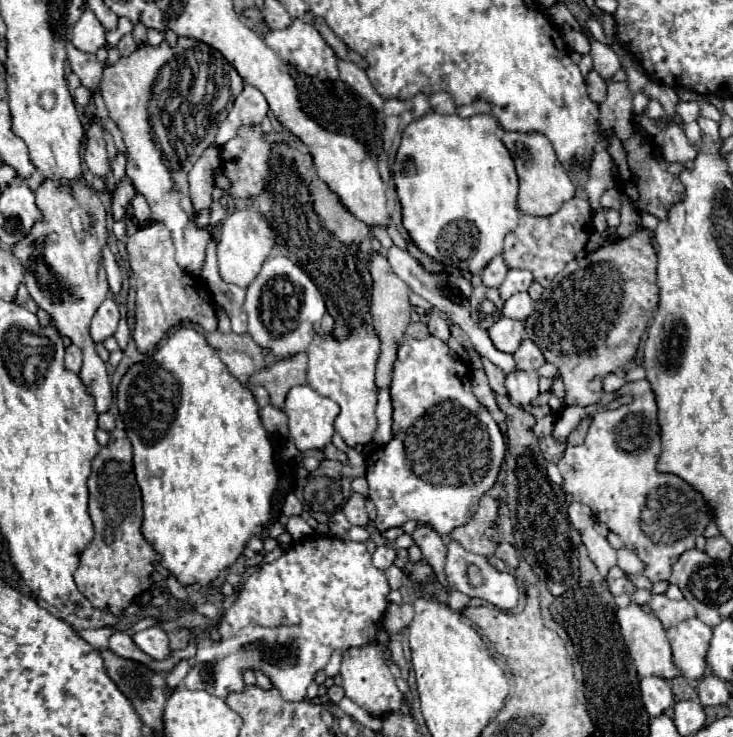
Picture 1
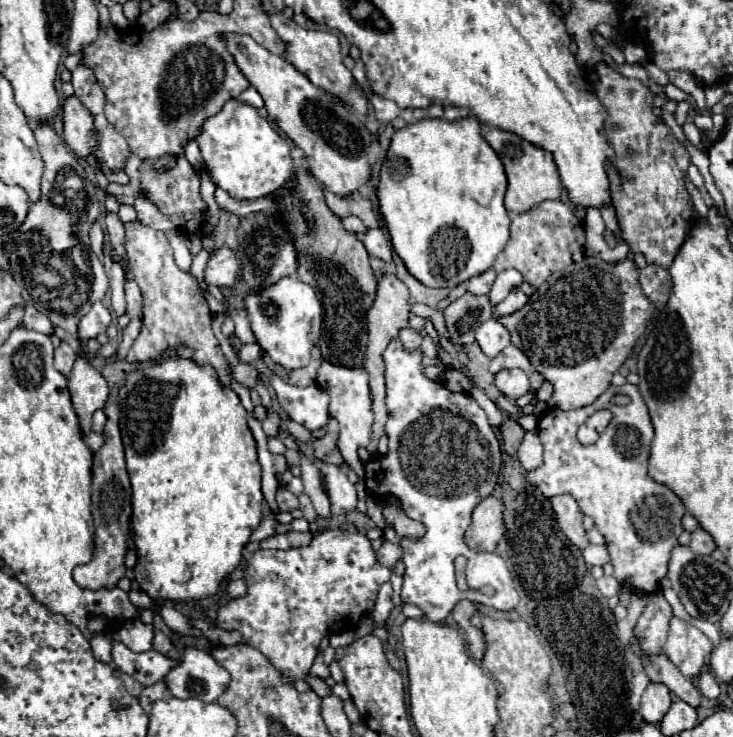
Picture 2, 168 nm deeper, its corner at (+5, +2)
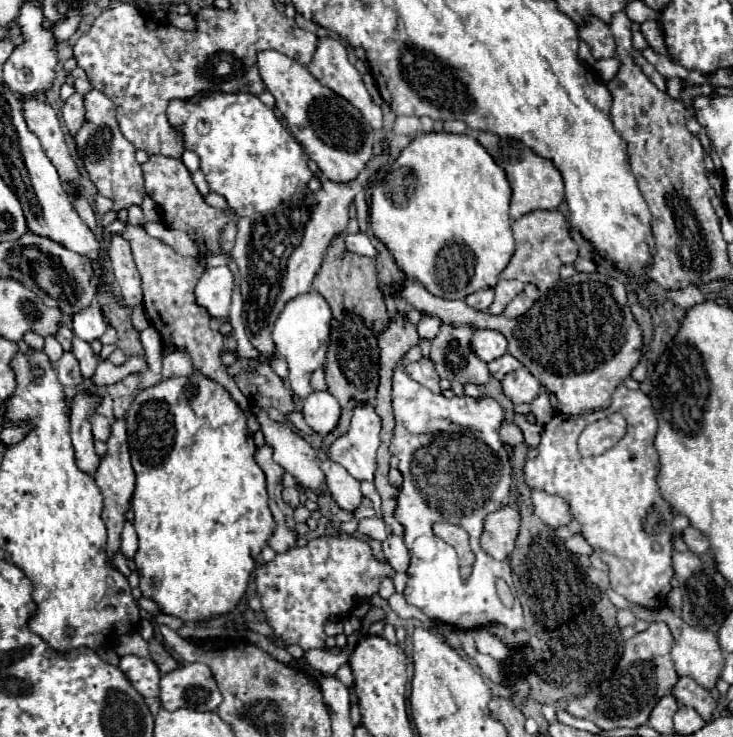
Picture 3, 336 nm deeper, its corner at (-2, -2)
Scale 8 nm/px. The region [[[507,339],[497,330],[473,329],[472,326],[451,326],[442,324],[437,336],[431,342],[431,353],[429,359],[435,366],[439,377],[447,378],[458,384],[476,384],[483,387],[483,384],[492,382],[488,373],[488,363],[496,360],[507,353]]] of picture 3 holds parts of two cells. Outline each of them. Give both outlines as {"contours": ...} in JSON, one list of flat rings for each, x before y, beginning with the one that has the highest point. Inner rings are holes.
{"contours":[[[442,324,431,342,429,359,439,377,458,384,483,384,492,382,488,363,481,361,471,346,472,326]],[[474,329,471,346,475,354,485,363,496,360,507,353,507,339,497,330]]]}

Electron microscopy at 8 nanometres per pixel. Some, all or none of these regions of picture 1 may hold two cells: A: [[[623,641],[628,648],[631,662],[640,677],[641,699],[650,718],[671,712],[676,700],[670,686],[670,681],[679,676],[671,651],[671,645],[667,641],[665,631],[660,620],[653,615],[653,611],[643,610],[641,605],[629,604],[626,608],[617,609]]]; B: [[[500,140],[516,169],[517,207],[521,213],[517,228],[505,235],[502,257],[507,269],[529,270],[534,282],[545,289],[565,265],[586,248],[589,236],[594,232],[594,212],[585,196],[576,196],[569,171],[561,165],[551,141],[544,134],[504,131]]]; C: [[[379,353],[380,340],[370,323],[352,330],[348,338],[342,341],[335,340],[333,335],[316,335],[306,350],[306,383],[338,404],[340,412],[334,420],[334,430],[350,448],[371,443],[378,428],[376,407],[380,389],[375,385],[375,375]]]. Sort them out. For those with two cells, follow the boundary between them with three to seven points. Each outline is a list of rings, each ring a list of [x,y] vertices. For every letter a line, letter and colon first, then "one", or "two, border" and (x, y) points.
A: two, border (640, 677), (656, 675), (669, 681)
B: two, border (575, 196), (567, 199), (548, 215), (521, 214)
C: one

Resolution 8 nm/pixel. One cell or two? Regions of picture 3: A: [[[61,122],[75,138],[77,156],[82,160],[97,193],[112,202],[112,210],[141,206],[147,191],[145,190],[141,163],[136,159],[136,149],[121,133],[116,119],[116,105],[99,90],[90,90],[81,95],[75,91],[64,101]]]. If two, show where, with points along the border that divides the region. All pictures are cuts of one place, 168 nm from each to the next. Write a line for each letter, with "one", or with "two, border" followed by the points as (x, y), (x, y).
A: two, border (84, 95), (84, 121), (74, 135)

